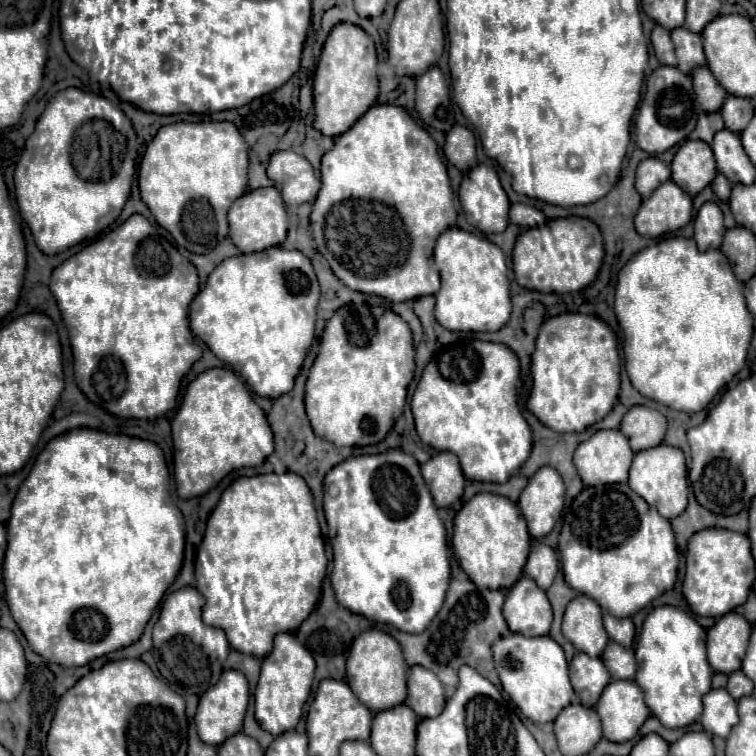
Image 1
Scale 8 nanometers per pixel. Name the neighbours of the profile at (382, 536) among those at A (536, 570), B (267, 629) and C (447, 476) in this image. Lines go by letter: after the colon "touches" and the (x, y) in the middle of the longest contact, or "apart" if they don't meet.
A: apart
B: touches (329, 566)
C: touches (428, 488)

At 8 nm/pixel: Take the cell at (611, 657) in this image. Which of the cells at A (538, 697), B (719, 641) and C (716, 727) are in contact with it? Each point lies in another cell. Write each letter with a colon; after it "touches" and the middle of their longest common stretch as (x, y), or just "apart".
A: apart
B: apart
C: apart

